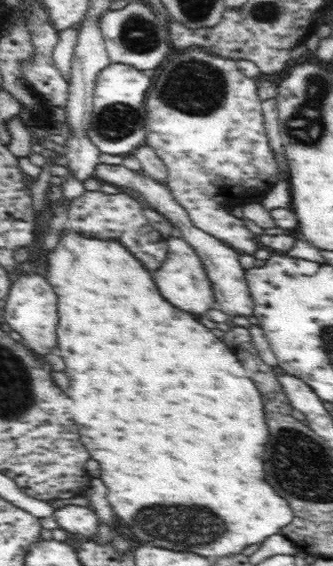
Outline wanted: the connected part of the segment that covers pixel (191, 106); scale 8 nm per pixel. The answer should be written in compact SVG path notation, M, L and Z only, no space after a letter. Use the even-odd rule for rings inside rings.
M197 48L185 49L185 52L177 56L185 56L185 58L169 60L167 64L163 64L151 90L147 92L145 144L153 148L167 167L169 178L166 185L170 188L173 198L189 212L195 227L237 250L245 250L247 254L253 254L259 248L257 240L245 228L243 220L231 216L231 213L225 210L225 206L227 206L227 196L233 196L235 188L237 188L237 196L239 196L239 188L241 188L241 196L247 196L249 192L269 192L281 178L279 162L275 160L275 152L269 146L265 134L262 101L257 93L257 84L252 78L244 76L239 71L236 60L207 54Z

